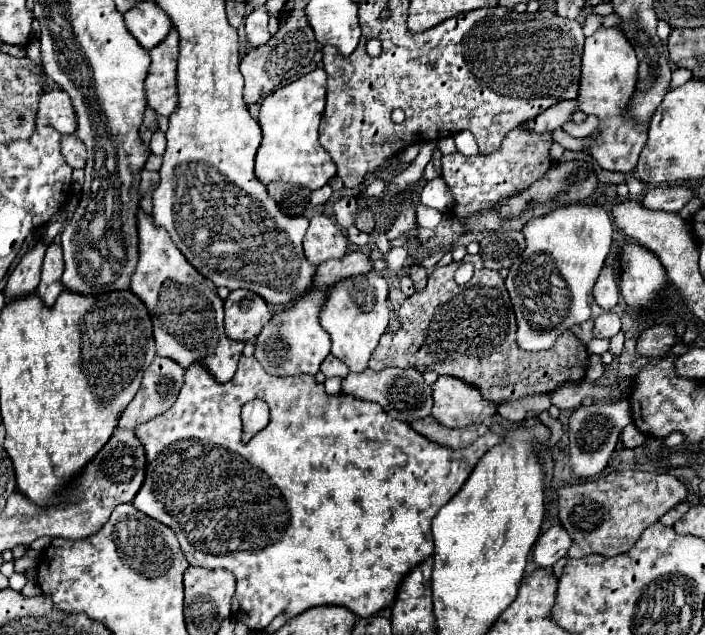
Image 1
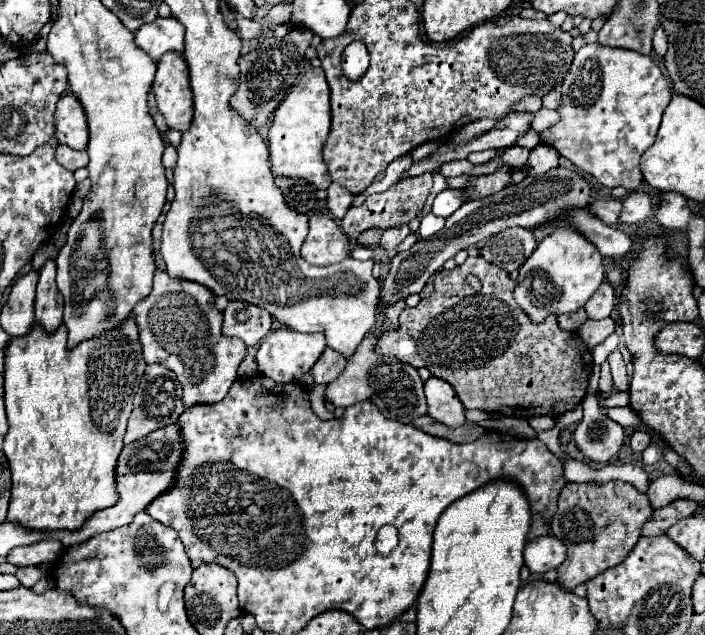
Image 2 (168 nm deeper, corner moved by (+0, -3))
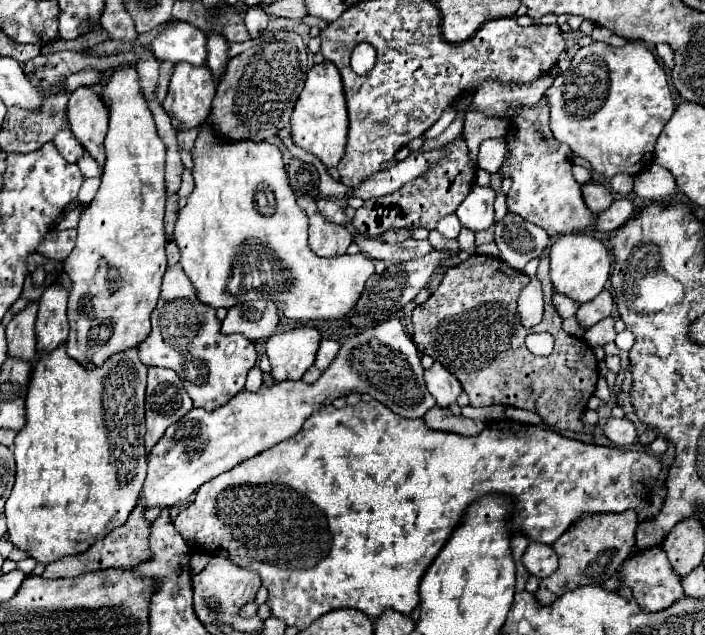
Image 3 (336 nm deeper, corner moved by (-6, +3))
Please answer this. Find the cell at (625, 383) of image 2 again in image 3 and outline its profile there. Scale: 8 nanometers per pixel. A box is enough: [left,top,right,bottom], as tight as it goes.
[584,318,616,346]

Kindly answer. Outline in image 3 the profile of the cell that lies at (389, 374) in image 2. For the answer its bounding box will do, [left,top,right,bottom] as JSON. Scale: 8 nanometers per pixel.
[138,320,436,508]

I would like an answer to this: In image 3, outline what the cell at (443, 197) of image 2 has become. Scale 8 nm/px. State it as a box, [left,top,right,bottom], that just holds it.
[456,186,494,232]

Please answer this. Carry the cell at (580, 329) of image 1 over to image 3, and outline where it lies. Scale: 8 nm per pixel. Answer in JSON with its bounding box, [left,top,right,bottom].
[552,292,578,318]

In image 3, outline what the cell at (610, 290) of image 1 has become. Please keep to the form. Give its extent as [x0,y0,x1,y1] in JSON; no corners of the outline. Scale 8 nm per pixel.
[576,290,614,330]

